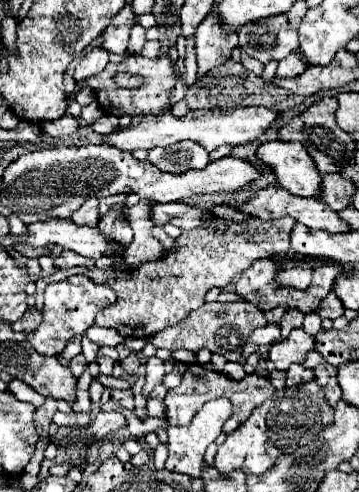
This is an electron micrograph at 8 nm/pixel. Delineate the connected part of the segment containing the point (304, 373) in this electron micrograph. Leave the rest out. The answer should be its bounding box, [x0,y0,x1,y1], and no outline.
[286,363,312,387]

